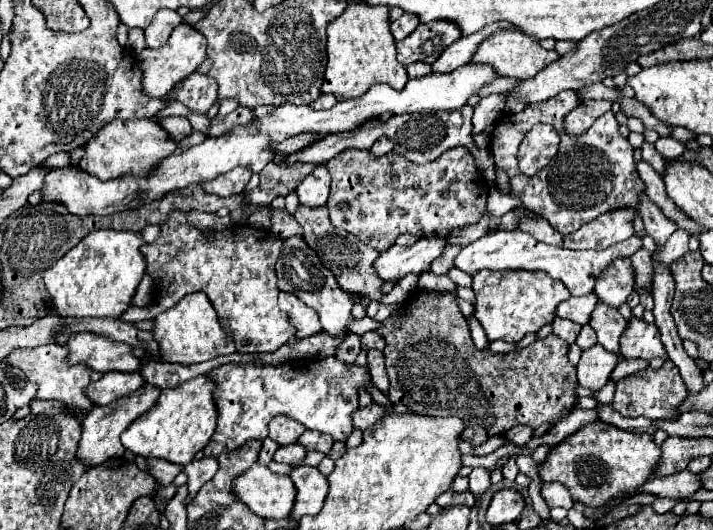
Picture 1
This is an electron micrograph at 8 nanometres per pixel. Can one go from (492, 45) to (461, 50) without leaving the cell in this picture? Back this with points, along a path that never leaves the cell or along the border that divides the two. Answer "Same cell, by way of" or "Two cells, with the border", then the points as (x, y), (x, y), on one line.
Two cells, with the border (470, 63), (472, 53), (475, 53), (480, 41), (486, 35), (490, 35), (490, 33), (500, 29), (516, 29)

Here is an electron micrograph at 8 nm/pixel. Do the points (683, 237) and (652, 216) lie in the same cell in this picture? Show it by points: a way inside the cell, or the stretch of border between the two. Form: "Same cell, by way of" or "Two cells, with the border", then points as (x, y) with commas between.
Two cells, with the border (656, 253), (665, 246), (673, 232), (678, 230), (678, 228)

